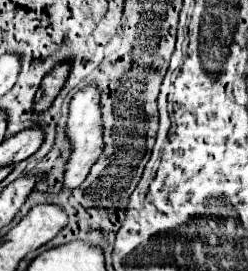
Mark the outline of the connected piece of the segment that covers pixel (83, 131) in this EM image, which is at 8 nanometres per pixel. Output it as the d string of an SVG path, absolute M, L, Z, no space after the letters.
M86 85L82 87L74 99L70 101L70 115L68 115L68 137L72 141L72 155L66 165L66 175L64 175L64 187L74 189L82 185L82 181L88 177L92 165L98 161L102 149L104 149L104 127L102 127L102 113L100 113L100 95L102 89L98 85Z

